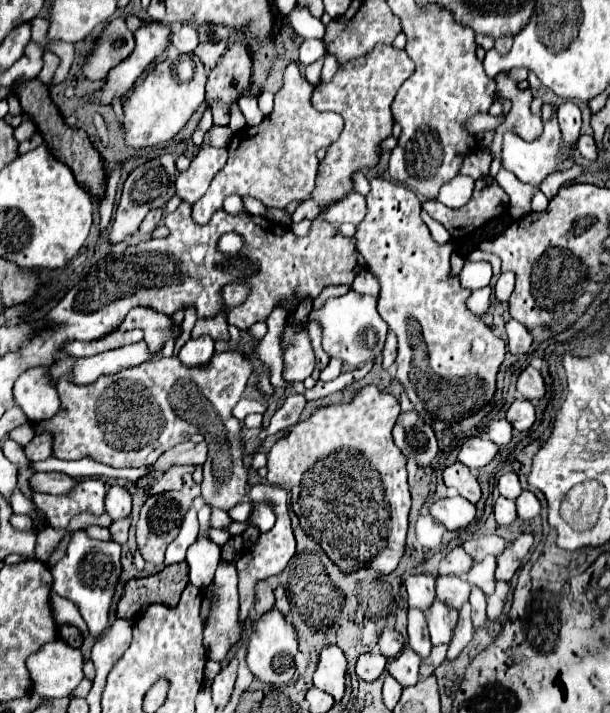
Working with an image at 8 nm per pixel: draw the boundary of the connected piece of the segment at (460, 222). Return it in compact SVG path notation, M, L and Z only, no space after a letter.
M493 178L475 180L475 190L471 200L463 208L447 208L437 200L427 200L421 208L441 222L453 240L477 230L495 216L501 216L509 208L509 196Z

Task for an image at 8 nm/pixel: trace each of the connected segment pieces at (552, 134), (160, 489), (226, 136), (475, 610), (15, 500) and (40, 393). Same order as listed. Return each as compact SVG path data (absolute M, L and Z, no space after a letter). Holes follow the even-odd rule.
M557 120L545 122L543 136L525 142L513 132L503 134L501 146L501 166L513 172L521 182L537 186L543 178L555 172L555 166L565 160L565 156L557 148L559 144L559 126Z
M171 466L171 470L163 472L163 476L149 488L149 494L163 494L163 492L169 492L169 490L179 490L183 486L181 482L181 476L185 472L193 472L195 468L189 468L189 470L181 470L181 466Z
M213 126L209 134L211 134L211 144L213 146L227 146L231 136L233 136L231 128L219 128L219 126Z
M471 586L471 596L469 596L469 604L471 604L471 620L473 620L473 626L479 628L487 622L487 616L485 616L485 608L487 608L487 596L477 588L477 586Z
M16 488L11 498L9 499L9 503L12 506L13 512L16 514L26 514L32 518L33 522L33 530L38 529L38 518L35 511L34 505L27 499L21 491ZM37 528L37 529L36 529Z
M47 366L25 370L13 384L13 396L31 422L53 418L59 412L59 396L51 386Z

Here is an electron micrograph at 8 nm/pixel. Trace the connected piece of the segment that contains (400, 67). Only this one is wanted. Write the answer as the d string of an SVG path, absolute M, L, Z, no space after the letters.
M377 44L365 56L339 66L337 74L325 82L315 86L311 94L311 104L317 110L333 110L343 116L345 128L337 142L327 148L325 158L319 164L319 176L315 182L315 190L307 200L303 200L291 220L315 220L331 202L339 202L345 194L353 192L353 174L363 168L373 168L381 158L381 142L391 136L393 128L393 112L391 104L399 90L399 86L415 72L413 60L405 50L397 50L387 44Z

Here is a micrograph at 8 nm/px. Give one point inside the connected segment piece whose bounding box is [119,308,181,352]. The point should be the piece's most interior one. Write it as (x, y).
(157, 327)

